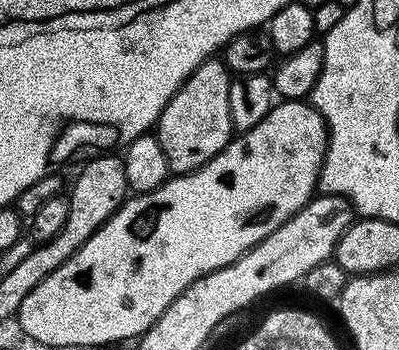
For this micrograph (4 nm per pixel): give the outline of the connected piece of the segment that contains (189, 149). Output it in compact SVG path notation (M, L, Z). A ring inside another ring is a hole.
M212 56L196 68L185 84L169 100L157 123L157 137L165 152L167 169L172 175L192 174L217 156L231 141L229 84L232 73L224 62Z

